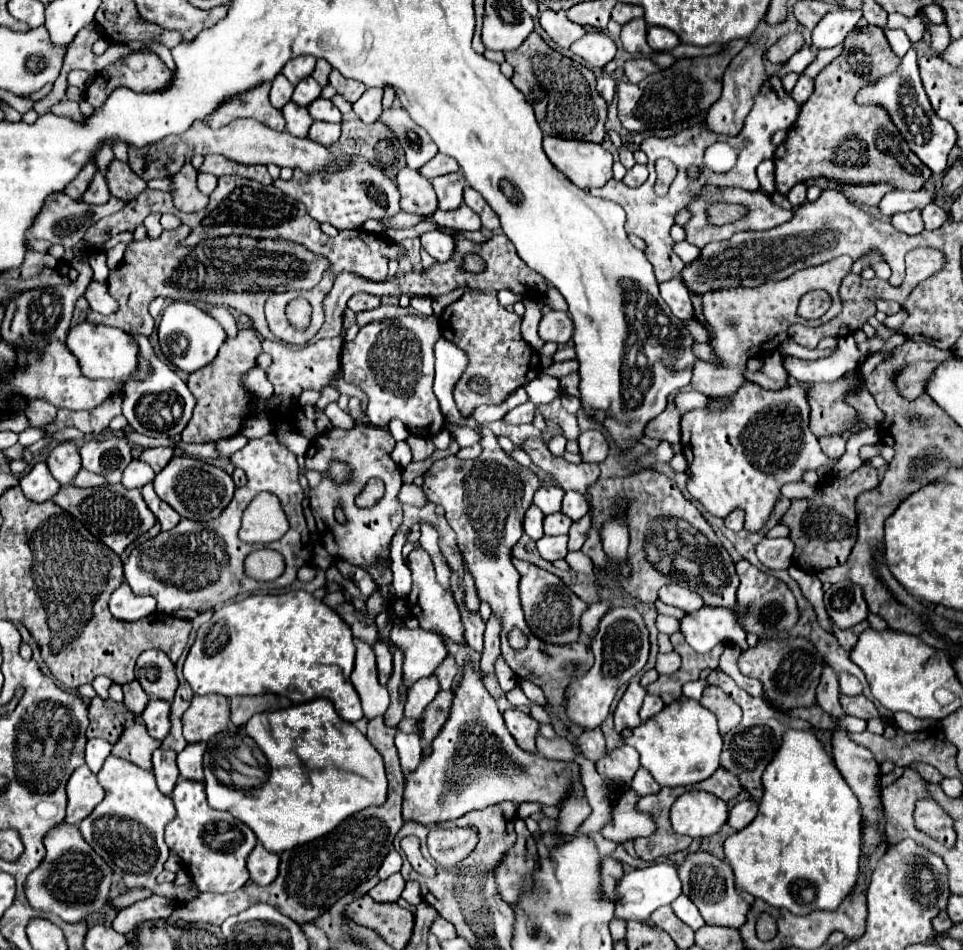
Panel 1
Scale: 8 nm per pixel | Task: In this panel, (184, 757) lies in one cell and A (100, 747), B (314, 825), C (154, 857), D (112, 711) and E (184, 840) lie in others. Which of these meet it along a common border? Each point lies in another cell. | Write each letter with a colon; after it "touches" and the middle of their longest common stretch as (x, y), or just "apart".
A: apart
B: touches (202, 762)
C: apart
D: apart
E: touches (191, 779)

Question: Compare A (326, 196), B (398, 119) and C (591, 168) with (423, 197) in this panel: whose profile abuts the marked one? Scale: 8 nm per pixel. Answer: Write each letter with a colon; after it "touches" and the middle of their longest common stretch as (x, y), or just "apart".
A: touches (398, 194)
B: touches (412, 168)
C: apart

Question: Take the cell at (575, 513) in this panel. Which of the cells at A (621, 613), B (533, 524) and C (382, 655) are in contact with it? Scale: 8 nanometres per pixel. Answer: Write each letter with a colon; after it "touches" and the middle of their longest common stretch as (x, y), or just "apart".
A: apart
B: apart
C: apart

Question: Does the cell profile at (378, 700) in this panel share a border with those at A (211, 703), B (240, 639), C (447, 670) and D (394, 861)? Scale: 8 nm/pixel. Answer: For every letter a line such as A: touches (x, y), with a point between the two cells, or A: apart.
A: apart
B: touches (353, 684)
C: apart
D: apart

